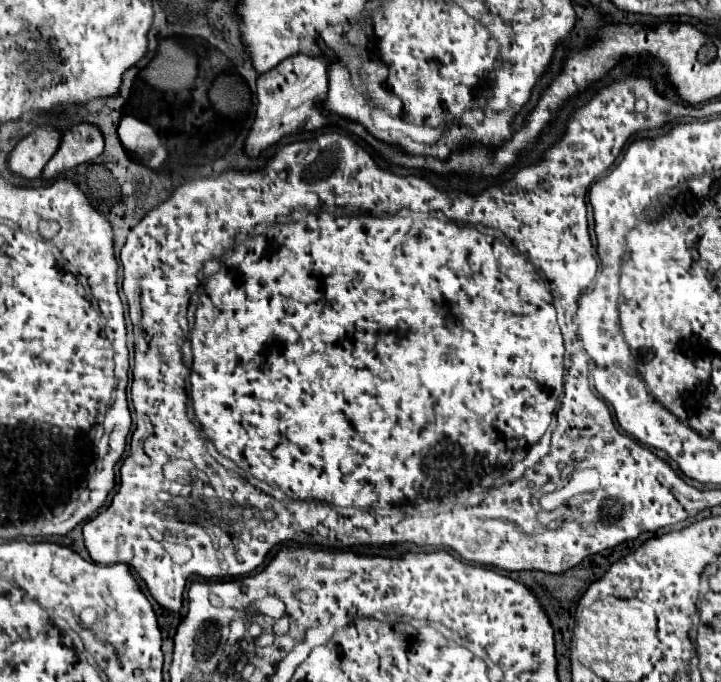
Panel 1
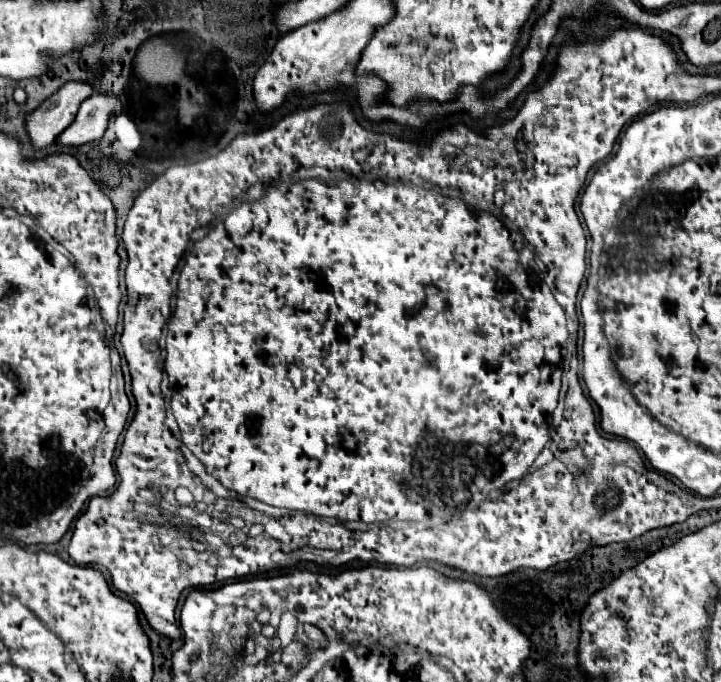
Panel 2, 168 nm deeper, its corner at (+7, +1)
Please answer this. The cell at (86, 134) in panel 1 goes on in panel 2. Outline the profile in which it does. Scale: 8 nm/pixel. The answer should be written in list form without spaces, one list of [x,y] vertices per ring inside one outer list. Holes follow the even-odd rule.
[[[95,93],[87,97],[81,103],[75,121],[59,135],[57,143],[69,147],[101,139],[109,119],[119,111],[121,111],[121,101],[115,93]]]

